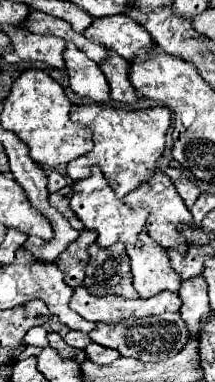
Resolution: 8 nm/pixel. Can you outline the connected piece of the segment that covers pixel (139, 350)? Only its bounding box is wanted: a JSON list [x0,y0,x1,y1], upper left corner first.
[89,313,191,359]

